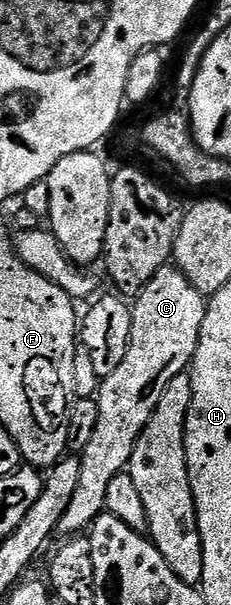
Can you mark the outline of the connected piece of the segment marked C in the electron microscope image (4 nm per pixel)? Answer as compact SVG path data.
M174 266L157 270L149 282L134 297L131 310L131 341L125 354L125 362L113 370L113 374L102 377L97 393L99 401L99 417L97 430L93 430L93 438L89 446L79 456L81 462L81 479L77 482L77 490L73 494L73 502L69 502L69 510L59 523L60 529L67 534L79 534L90 529L95 519L105 510L105 493L109 490L109 482L117 478L131 463L131 455L139 441L139 435L145 430L149 418L153 418L153 410L157 410L157 402L161 402L161 394L165 394L165 386L177 378L177 374L188 371L189 365L195 359L197 342L201 334L203 319L207 313L208 301L203 293L198 292L189 282L183 271Z

